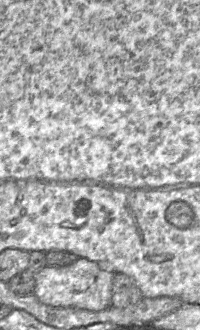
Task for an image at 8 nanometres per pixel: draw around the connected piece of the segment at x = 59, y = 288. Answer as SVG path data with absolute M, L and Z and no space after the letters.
M78 258L75 262L66 266L46 266L36 272L36 286L33 294L42 303L53 307L77 308L92 311L104 310L111 306L114 273L121 272L114 272L86 258Z

